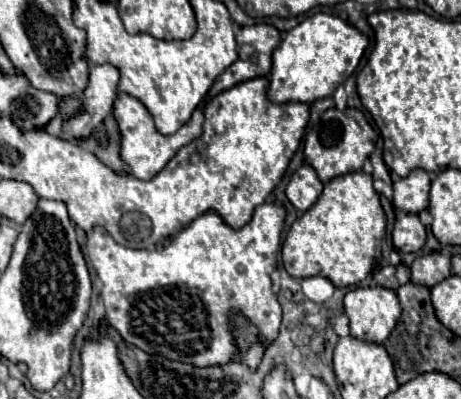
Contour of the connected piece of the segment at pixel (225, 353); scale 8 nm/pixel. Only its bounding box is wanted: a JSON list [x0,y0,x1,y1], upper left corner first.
[86,203,286,369]

